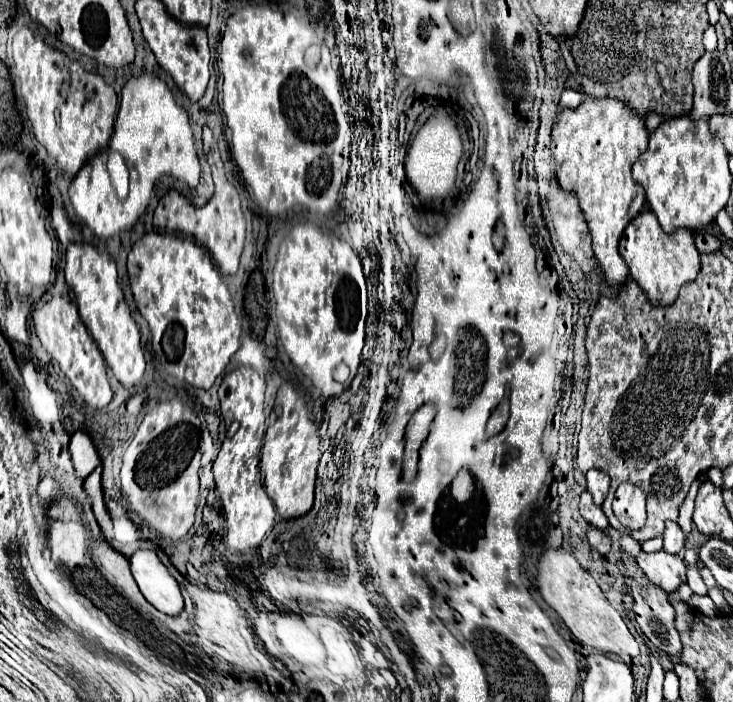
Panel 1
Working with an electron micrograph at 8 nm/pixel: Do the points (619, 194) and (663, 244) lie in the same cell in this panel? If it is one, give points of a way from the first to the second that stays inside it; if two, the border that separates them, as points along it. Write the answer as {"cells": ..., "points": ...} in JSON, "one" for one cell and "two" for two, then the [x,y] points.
{"cells":"two","points":[[628,279],[629,269],[620,255],[619,240],[627,224],[646,207]]}

